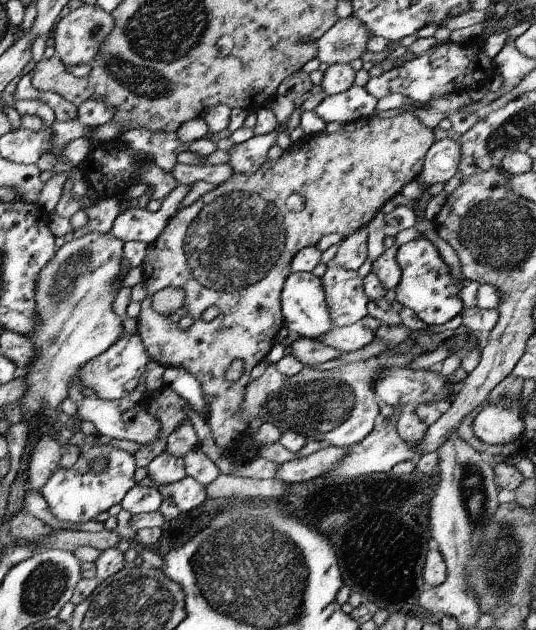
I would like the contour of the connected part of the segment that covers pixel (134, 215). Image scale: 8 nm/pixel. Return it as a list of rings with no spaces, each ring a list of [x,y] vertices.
[[[177,184],[175,190],[170,192],[163,201],[161,209],[153,215],[140,208],[129,207],[129,209],[125,209],[113,223],[113,237],[121,239],[124,243],[133,240],[143,241],[149,245],[155,242],[157,237],[163,233],[163,229],[169,223],[169,219],[175,216],[175,213],[179,210],[180,203],[193,186]]]

